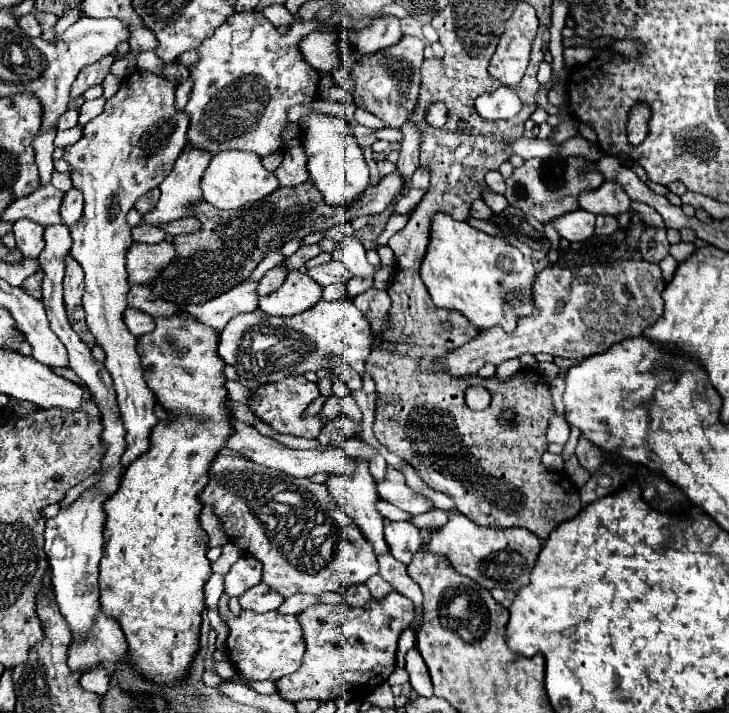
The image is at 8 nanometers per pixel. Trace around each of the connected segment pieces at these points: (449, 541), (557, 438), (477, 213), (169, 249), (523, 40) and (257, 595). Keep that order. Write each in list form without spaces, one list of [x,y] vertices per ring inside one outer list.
[[[460,513],[450,515],[448,523],[430,533],[428,551],[448,559],[454,571],[474,579],[484,589],[510,589],[518,591],[528,583],[528,575],[534,567],[534,561],[540,553],[540,541],[532,531],[526,529],[496,529],[496,527],[478,527],[474,521],[466,519]]]
[[[554,413],[549,421],[549,426],[546,433],[548,444],[559,443],[565,445],[570,436],[570,425],[560,415]]]
[[[476,199],[476,201],[472,203],[470,215],[472,215],[472,217],[476,217],[476,219],[490,219],[492,211],[490,211],[490,207],[488,207],[482,199]]]
[[[168,241],[150,245],[150,243],[132,243],[126,253],[126,271],[130,283],[150,283],[154,275],[174,259],[174,245]]]
[[[520,3],[512,17],[508,19],[506,31],[500,37],[498,49],[488,65],[488,71],[494,79],[502,81],[504,85],[520,83],[530,61],[530,45],[532,39],[536,37],[536,29],[538,29],[536,11],[530,5]]]
[[[264,583],[250,587],[248,591],[244,591],[240,597],[240,607],[244,611],[254,611],[254,613],[268,613],[280,607],[280,603],[284,601],[282,595],[270,591]]]

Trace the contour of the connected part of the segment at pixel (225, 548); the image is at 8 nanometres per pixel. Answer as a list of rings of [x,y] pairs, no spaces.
[[[228,542],[222,546],[222,553],[219,559],[212,563],[211,569],[213,573],[226,574],[230,567],[241,557],[241,552],[236,545]]]

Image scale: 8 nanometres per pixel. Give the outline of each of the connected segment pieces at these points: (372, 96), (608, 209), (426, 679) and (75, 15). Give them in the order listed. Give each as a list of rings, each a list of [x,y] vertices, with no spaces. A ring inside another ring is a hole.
[[[402,37],[402,41],[396,43],[394,47],[388,47],[370,57],[358,55],[358,51],[346,41],[342,47],[342,53],[344,53],[342,61],[356,83],[356,91],[352,95],[354,103],[358,107],[364,107],[378,119],[382,119],[386,127],[402,127],[418,103],[420,67],[424,61],[422,51],[424,51],[424,43],[418,37]],[[372,63],[382,63],[382,65],[378,67],[378,71],[372,73]]]
[[[605,181],[598,189],[580,195],[580,207],[590,213],[602,215],[620,215],[628,211],[630,197],[617,183]]]
[[[410,649],[406,653],[406,671],[410,675],[410,685],[412,689],[422,695],[422,697],[432,697],[432,683],[430,683],[430,675],[428,669],[418,653],[418,649]]]
[[[70,8],[64,15],[59,18],[58,23],[55,26],[56,36],[60,36],[70,25],[74,24],[80,18],[79,10],[76,8]]]

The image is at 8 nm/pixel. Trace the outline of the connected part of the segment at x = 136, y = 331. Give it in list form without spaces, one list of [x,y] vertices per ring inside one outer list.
[[[126,307],[124,323],[134,337],[140,337],[140,335],[150,333],[154,329],[154,319],[150,315],[138,311],[138,309],[132,309],[132,307]]]

